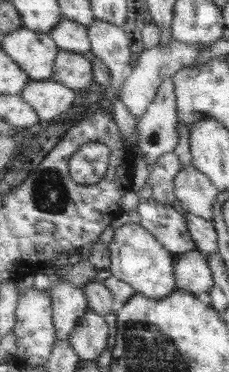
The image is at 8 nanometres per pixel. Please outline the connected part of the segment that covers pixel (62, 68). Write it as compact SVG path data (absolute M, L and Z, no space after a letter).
M60 50L54 65L52 79L67 85L73 90L89 88L95 81L90 57L67 50Z

